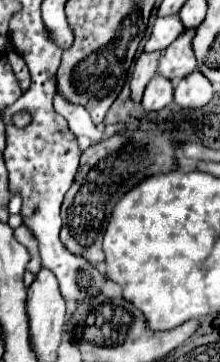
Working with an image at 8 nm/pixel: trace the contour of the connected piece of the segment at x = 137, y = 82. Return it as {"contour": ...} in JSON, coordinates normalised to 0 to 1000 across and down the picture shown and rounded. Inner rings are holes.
{"contour":[[[645,144],[618,166],[609,182],[609,215],[591,227],[600,243],[600,271],[618,282],[636,282],[645,254],[664,243],[664,232],[691,221],[691,210],[718,199],[718,171],[727,171],[727,144]]]}

